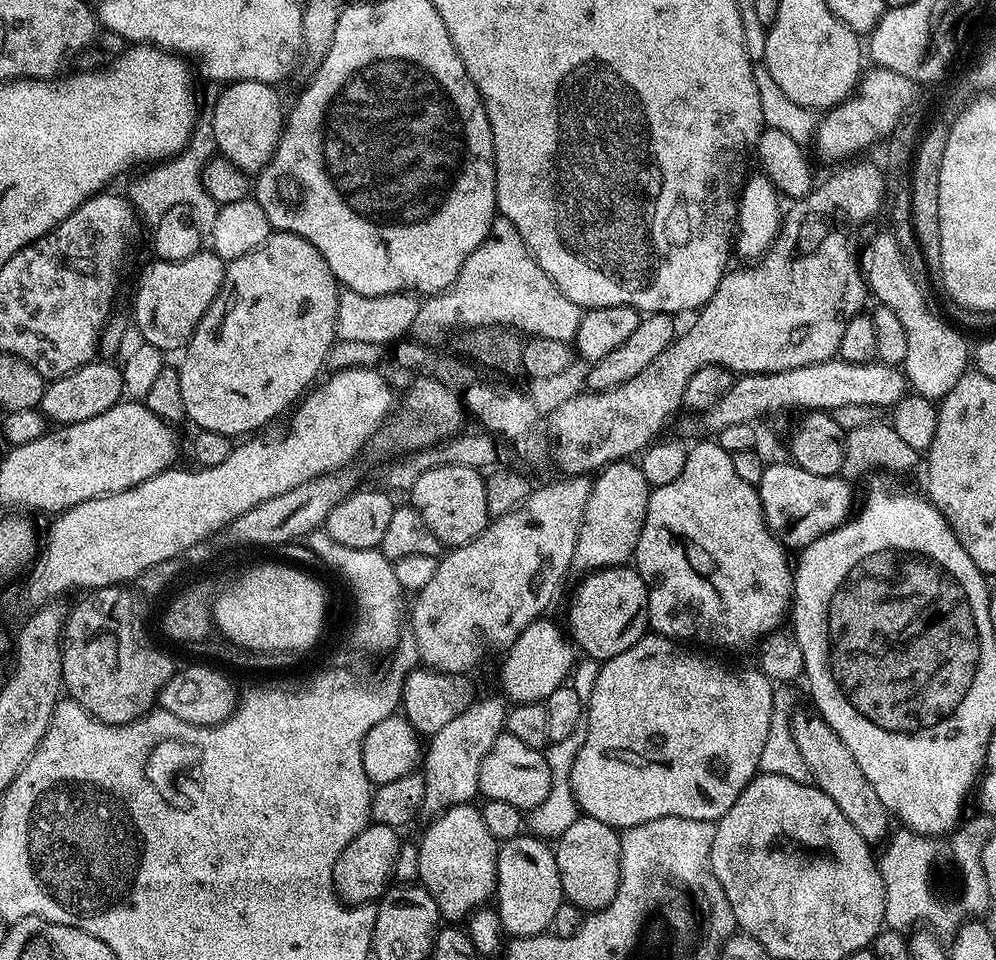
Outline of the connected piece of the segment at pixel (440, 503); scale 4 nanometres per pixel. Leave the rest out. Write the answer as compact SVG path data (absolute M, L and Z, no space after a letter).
M462 465L438 466L436 469L426 470L414 482L410 491L410 504L420 515L430 534L440 540L441 545L449 549L459 548L461 544L468 544L478 538L478 534L482 534L490 523L484 481L485 477L479 468Z

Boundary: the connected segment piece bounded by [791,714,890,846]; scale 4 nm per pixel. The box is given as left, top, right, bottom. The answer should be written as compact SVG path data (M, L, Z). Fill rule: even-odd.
M818 714L812 716L793 717L792 733L796 745L802 750L802 758L806 758L808 772L814 781L815 787L822 789L826 795L846 814L846 819L850 821L850 826L862 834L869 846L883 845L890 835L888 820L890 813L886 806L882 806L882 798L874 791L874 786L870 786L870 781L866 774L862 774L862 766L854 762L854 754L846 750L846 742L834 734L832 727L826 723Z

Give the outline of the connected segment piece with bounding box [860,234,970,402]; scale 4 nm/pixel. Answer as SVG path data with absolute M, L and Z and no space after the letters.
M891 234L876 236L865 248L863 245L860 268L867 291L871 295L873 292L883 307L894 310L894 315L902 322L902 330L906 332L906 358L902 371L911 391L933 402L943 400L954 386L958 386L958 378L962 378L970 368L970 344L968 348L964 341L965 333L947 319L944 321L932 313L924 297L925 289L919 288L914 278L910 278L910 270L904 265L904 255Z

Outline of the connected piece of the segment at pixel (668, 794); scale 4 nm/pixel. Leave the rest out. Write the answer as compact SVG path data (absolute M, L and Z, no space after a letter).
M646 634L630 650L622 650L614 658L603 661L593 692L586 703L586 727L584 741L572 763L569 782L576 799L576 807L583 815L598 818L598 822L606 822L606 826L617 830L633 828L646 822L654 822L667 816L681 816L687 820L720 820L738 802L738 794L746 790L746 786L758 775L762 746L766 746L766 734L770 734L772 709L774 707L773 681L767 680L759 670L753 672L731 672L696 652L687 652L683 643L668 640L665 636Z

